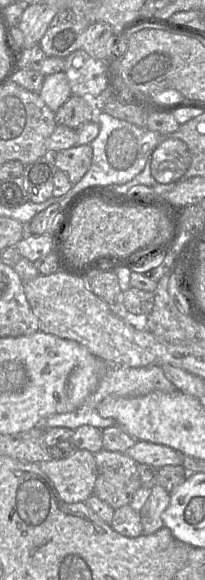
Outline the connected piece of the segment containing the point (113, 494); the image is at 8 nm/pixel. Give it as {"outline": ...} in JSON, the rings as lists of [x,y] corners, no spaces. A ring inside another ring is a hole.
{"outline":[[[105,449],[95,455],[97,479],[93,495],[114,510],[129,505],[141,487],[138,463],[126,453]]]}

